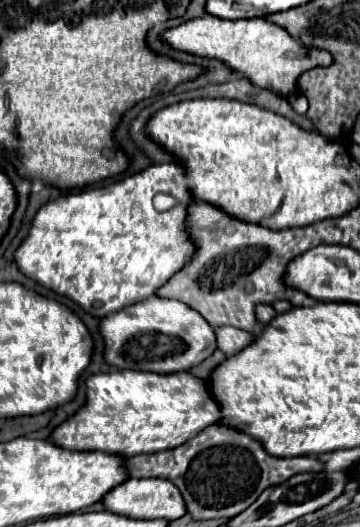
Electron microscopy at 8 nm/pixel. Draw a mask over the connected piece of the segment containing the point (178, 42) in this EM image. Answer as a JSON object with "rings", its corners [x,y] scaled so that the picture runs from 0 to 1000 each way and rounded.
{"rings":[[[558,30],[519,38],[486,53],[464,53],[458,61],[447,61],[447,80],[475,87],[481,95],[503,95],[536,106],[614,114],[642,137],[675,140],[703,163],[769,175],[775,182],[819,178],[819,156],[847,133],[919,121],[914,99],[836,91],[797,57],[731,34],[614,38],[592,30]]]}

